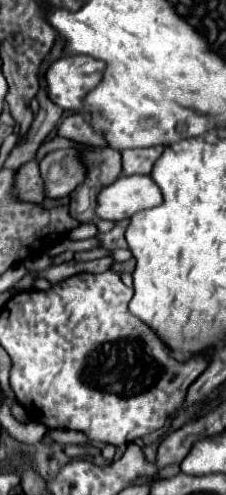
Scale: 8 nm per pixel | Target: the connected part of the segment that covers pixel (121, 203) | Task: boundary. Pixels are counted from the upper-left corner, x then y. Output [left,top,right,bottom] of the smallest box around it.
[97,176,161,220]

